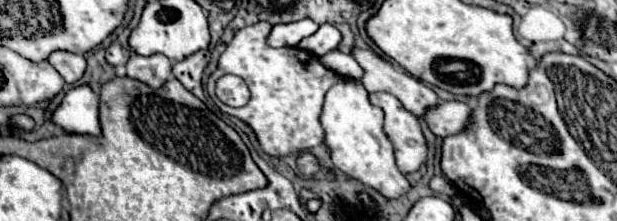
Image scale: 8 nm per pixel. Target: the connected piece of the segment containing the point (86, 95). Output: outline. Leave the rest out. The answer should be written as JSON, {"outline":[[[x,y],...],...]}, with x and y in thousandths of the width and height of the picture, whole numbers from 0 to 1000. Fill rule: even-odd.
{"outline":[[[143,385],[113,403],[100,466],[84,502],[81,548],[104,602],[162,620],[165,584],[159,538],[159,430]]]}

